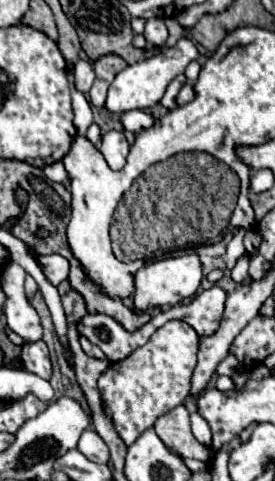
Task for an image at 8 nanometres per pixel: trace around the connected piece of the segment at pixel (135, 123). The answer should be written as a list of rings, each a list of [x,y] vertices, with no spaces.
[[[128,111],[128,113],[122,113],[120,115],[120,123],[124,125],[126,131],[132,131],[132,133],[138,133],[142,129],[148,129],[154,125],[154,117],[144,113],[144,111]]]

